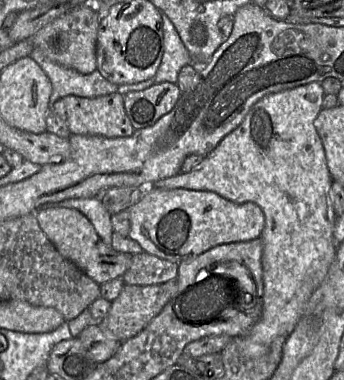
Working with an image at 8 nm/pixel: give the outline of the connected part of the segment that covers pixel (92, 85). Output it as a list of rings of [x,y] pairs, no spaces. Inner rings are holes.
[[[36,48],[29,56],[39,64],[50,79],[52,85],[50,109],[58,99],[65,96],[95,98],[118,91],[118,85],[108,81],[97,70],[90,74],[82,74],[51,61]]]

